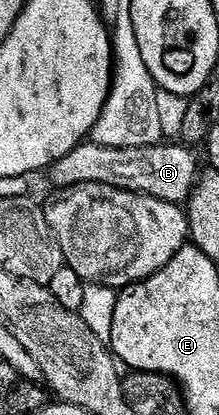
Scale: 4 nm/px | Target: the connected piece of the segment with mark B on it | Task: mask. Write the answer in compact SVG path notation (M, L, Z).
M84 141L50 167L52 188L100 183L126 191L139 191L142 195L157 197L161 201L186 204L200 177L201 166L199 167L199 159L191 152L194 150L190 146L178 142L169 143L161 142L156 147L113 149Z

